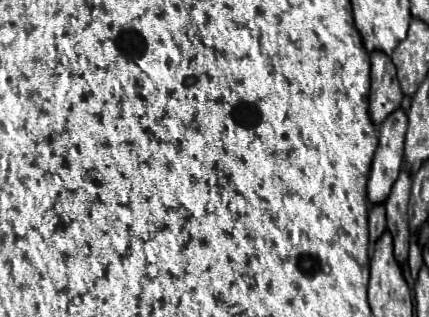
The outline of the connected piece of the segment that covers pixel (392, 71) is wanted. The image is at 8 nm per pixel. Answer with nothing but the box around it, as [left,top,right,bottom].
[368,50,404,124]

